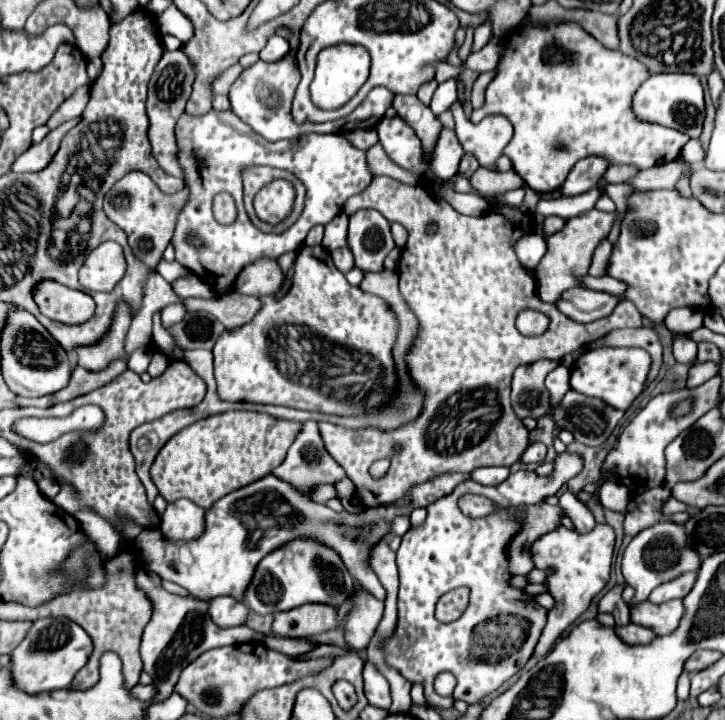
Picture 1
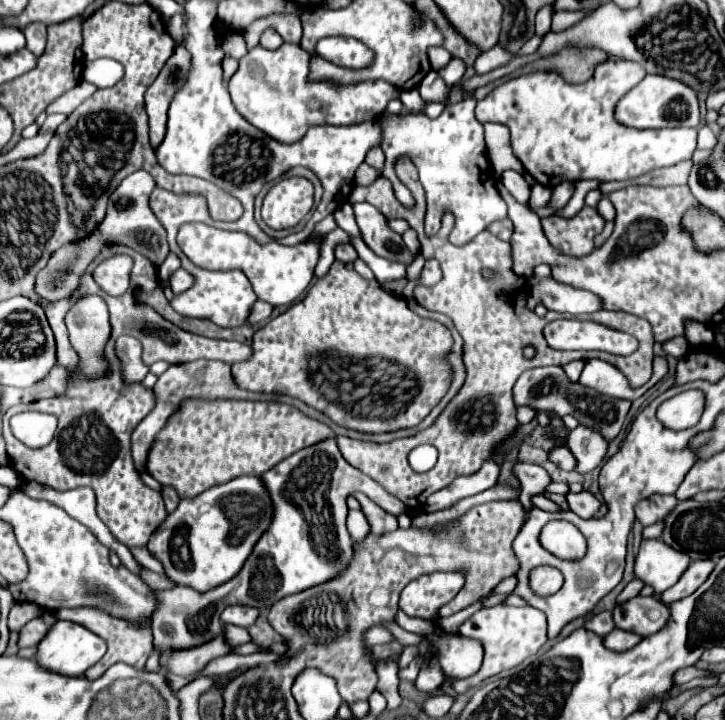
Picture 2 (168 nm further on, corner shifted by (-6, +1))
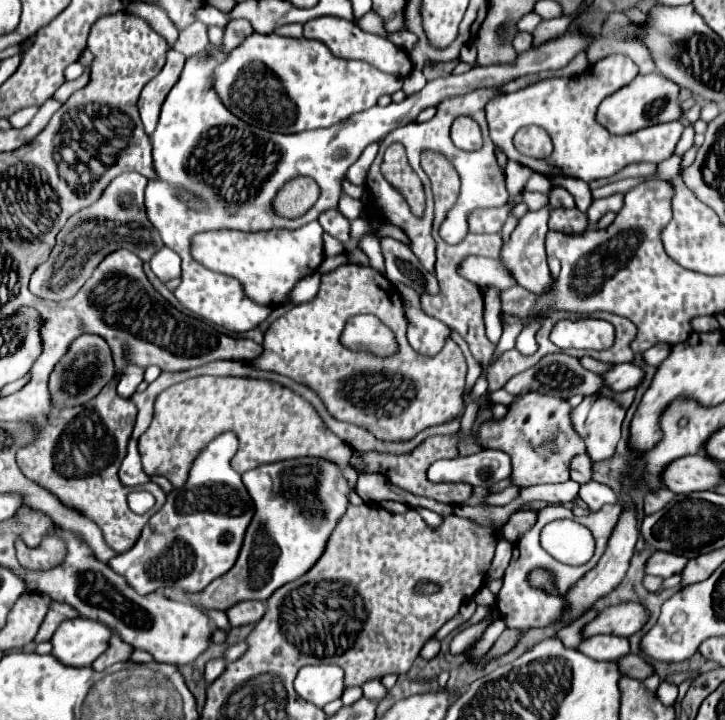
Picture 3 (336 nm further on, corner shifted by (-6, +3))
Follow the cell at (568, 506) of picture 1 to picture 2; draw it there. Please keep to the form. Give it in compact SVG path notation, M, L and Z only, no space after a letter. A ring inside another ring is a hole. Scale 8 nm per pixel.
M581 491L581 493L569 493L567 495L567 503L569 503L569 509L579 515L581 519L591 519L601 503L595 499L595 495L591 495L589 491Z

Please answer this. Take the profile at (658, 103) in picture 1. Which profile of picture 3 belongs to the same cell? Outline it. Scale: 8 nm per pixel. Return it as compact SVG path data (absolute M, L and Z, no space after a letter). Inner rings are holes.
M659 73L637 75L627 87L621 87L613 95L605 97L605 101L601 101L597 109L597 123L609 129L609 133L613 135L627 135L627 133L645 129L649 125L675 121L681 115L677 95L679 95L679 87Z

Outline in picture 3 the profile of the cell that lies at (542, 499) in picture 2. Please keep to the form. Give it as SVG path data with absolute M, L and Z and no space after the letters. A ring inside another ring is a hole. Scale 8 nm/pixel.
M511 485L500 492L491 493L486 498L486 503L490 506L503 506L515 499L519 493L520 489Z

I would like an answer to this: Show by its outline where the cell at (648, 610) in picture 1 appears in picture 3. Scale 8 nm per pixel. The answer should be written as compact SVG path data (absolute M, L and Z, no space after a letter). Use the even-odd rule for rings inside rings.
M639 603L607 607L581 629L581 635L583 635L583 639L601 635L601 633L629 637L629 635L637 633L645 625L647 619L649 619L649 611Z

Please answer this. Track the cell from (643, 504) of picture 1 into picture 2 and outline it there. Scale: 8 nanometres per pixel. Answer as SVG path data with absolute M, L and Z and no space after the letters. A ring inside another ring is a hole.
M651 495L635 505L635 515L643 527L663 521L677 505L675 495Z

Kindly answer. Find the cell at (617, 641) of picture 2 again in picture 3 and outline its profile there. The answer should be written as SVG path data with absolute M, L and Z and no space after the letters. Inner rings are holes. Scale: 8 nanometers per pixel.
M599 635L599 637L591 637L587 641L581 641L577 651L595 661L617 661L619 657L629 653L629 641L627 641L627 637Z

